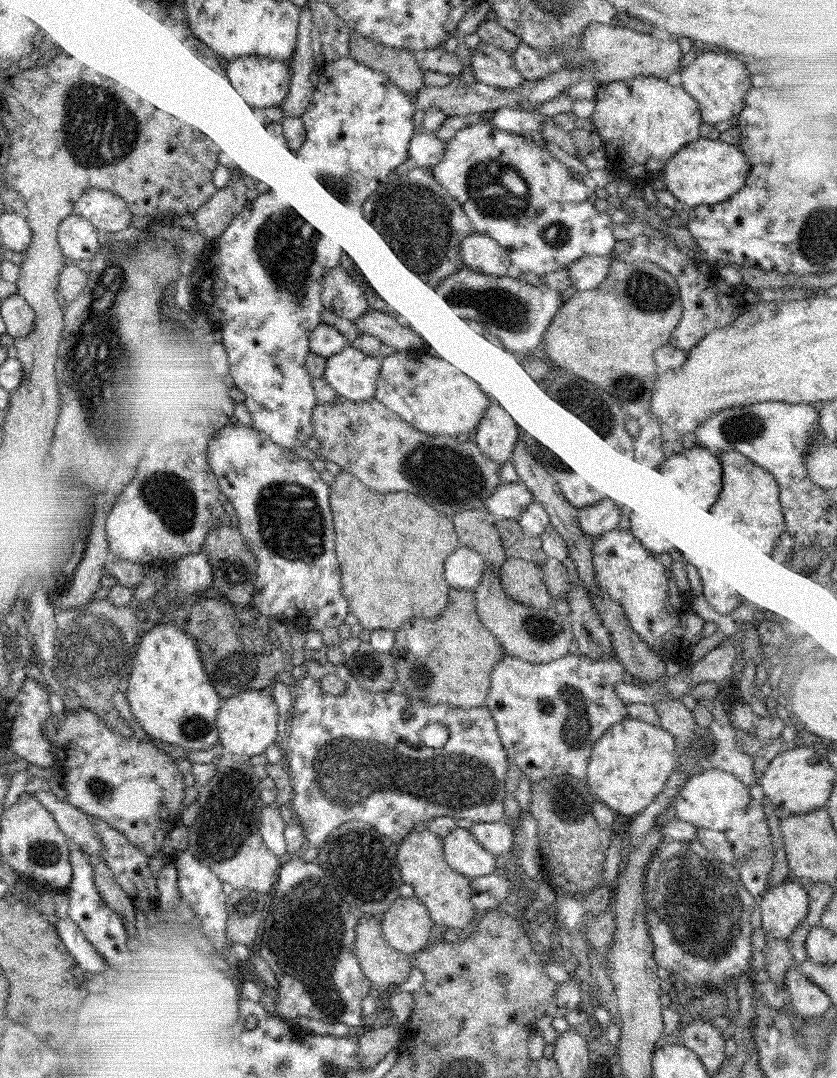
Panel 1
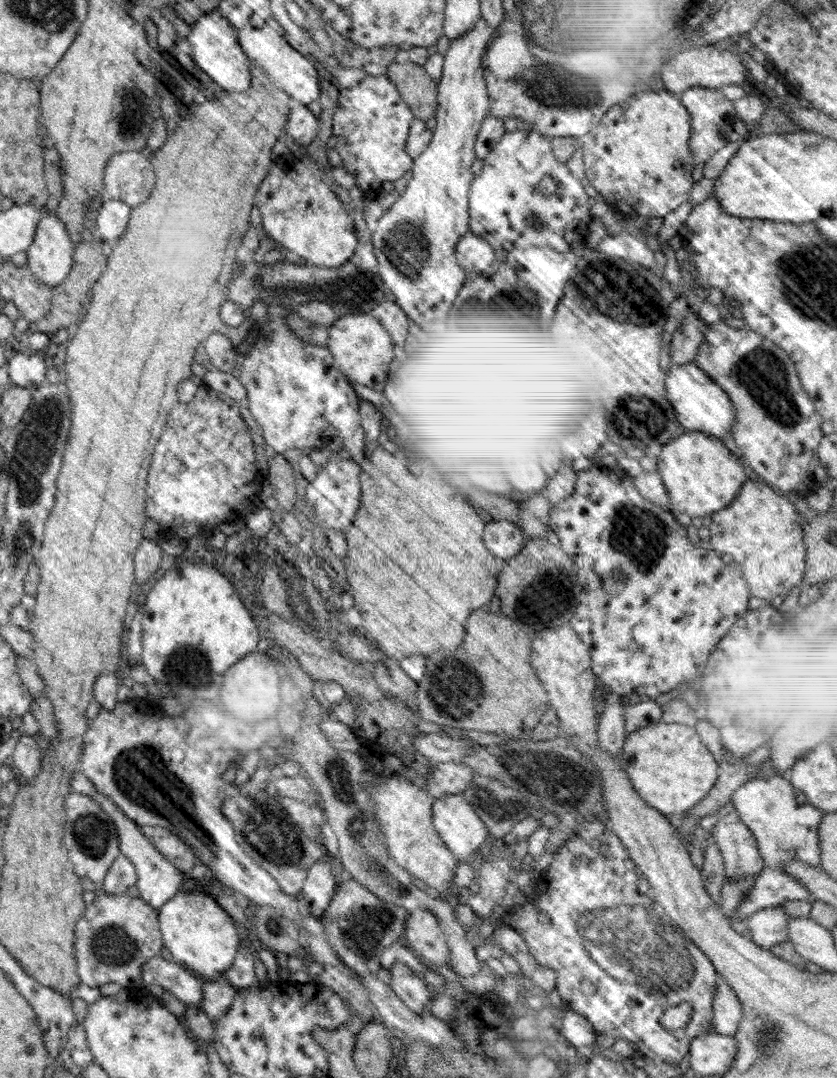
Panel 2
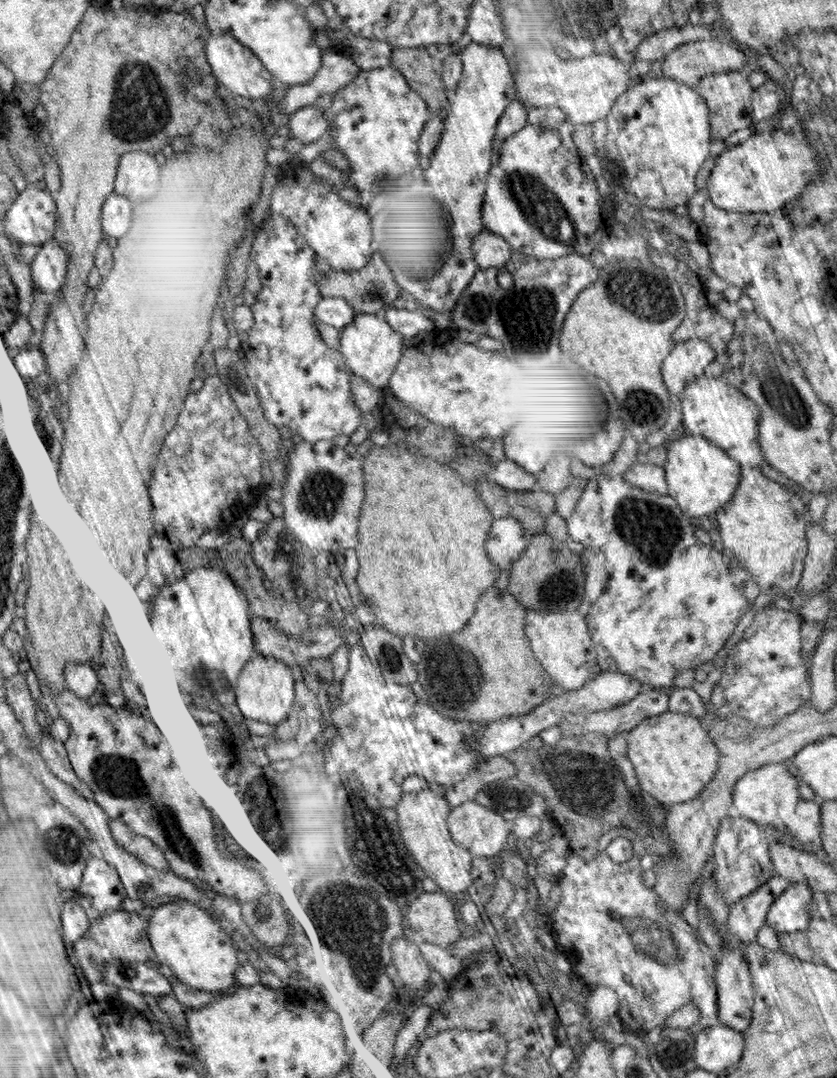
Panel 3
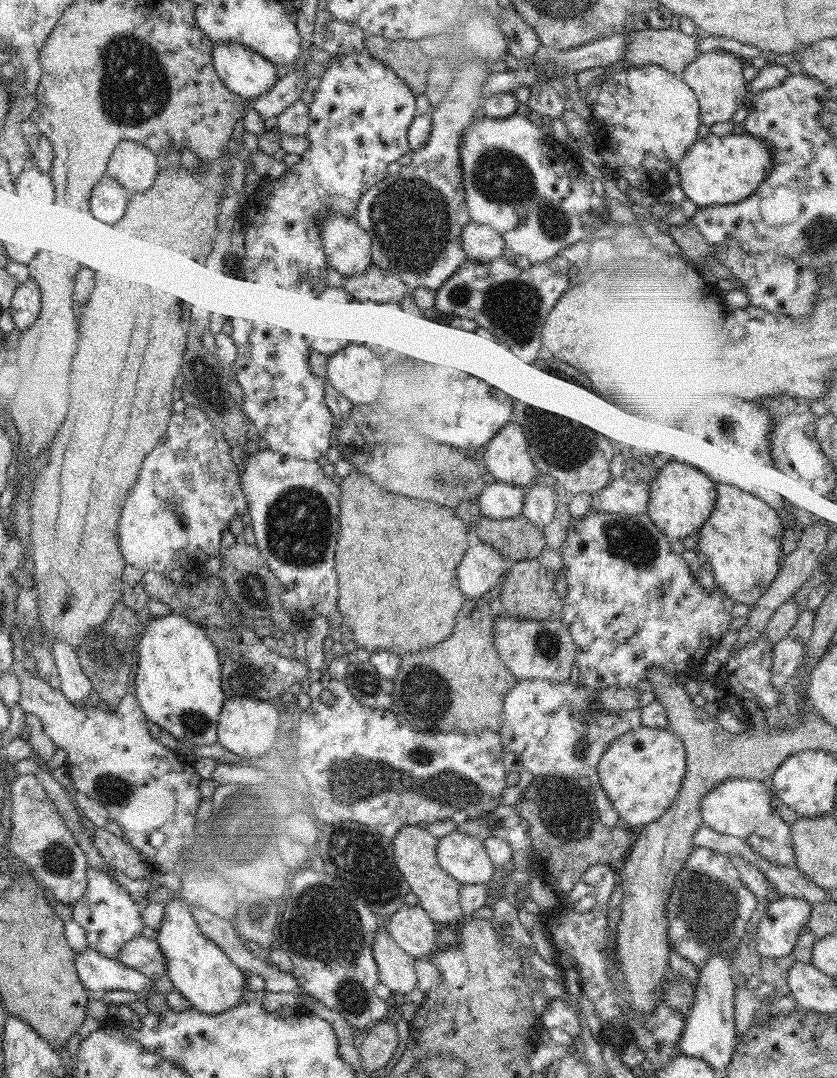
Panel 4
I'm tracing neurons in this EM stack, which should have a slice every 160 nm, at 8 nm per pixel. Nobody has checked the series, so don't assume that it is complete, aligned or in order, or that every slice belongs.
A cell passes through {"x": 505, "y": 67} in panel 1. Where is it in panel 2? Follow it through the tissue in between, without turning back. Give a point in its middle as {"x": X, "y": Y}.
{"x": 463, "y": 6}

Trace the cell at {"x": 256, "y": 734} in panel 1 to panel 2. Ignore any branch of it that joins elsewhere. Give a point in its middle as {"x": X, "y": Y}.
{"x": 251, "y": 690}

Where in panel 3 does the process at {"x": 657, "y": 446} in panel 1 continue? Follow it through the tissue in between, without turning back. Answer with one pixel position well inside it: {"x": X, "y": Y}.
{"x": 688, "y": 360}

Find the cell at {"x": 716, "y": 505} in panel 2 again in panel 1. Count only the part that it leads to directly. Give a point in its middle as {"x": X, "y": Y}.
{"x": 689, "y": 483}

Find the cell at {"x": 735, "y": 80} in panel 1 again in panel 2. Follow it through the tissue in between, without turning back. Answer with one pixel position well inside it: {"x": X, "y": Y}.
{"x": 715, "y": 123}

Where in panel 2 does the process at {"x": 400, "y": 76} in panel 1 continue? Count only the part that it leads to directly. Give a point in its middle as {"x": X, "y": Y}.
{"x": 420, "y": 92}

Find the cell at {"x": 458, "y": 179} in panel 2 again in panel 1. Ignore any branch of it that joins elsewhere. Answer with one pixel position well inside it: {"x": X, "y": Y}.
{"x": 419, "y": 235}

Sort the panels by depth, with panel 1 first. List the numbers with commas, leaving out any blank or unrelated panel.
1, 4, 3, 2

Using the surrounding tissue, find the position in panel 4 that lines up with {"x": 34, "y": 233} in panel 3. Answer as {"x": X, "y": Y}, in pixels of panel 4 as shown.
{"x": 18, "y": 257}

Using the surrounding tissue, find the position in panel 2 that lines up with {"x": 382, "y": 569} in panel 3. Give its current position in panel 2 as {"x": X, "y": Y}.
{"x": 372, "y": 575}

